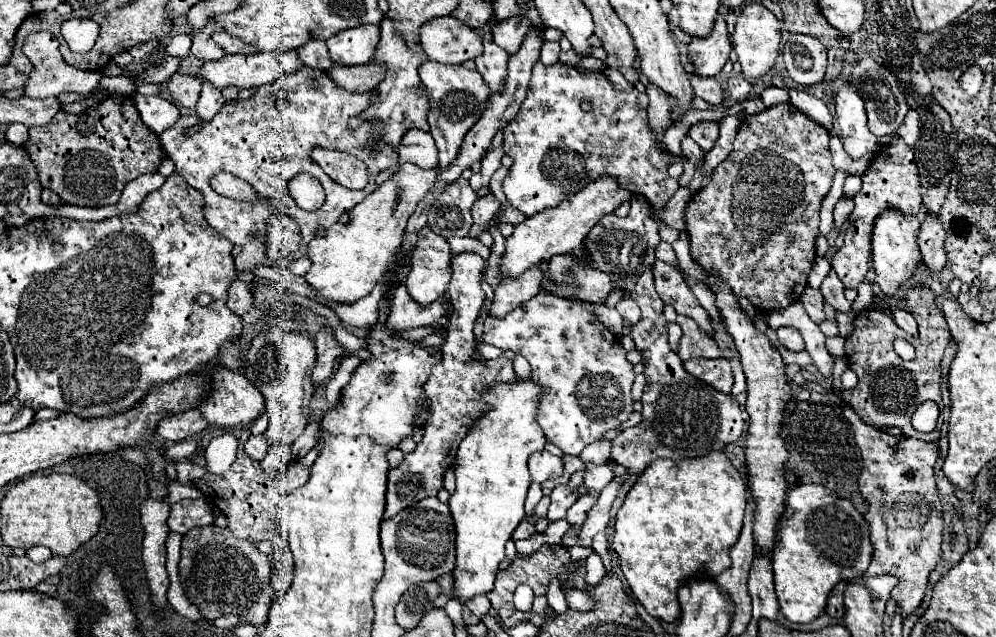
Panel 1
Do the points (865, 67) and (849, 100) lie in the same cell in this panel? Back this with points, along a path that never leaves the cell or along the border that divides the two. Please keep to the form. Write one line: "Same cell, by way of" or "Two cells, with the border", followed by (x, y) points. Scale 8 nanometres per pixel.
Two cells, with the border (848, 84), (863, 99), (866, 116), (868, 117), (869, 131), (879, 138)

